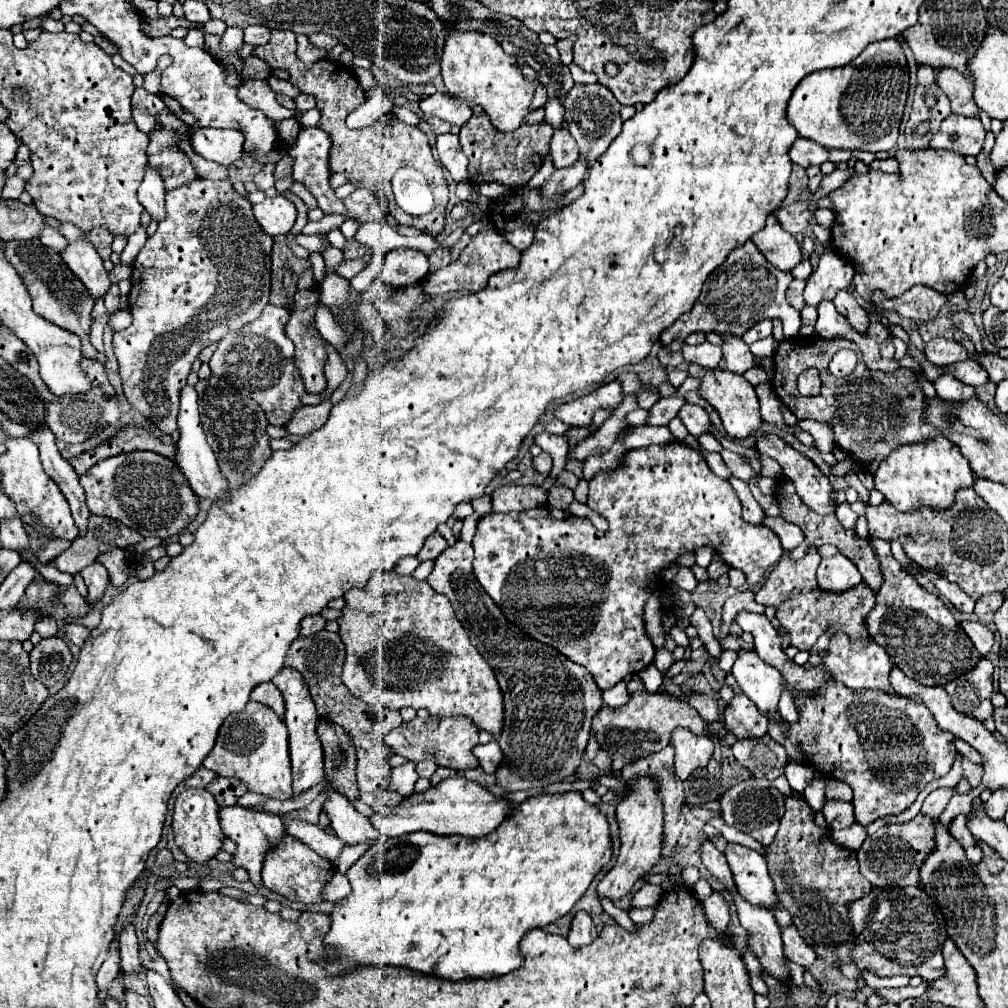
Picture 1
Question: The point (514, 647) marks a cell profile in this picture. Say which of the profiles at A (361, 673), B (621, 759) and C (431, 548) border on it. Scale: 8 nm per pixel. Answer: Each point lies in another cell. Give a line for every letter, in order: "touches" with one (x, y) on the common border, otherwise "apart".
A: touches (475, 648)
B: touches (593, 719)
C: touches (440, 552)

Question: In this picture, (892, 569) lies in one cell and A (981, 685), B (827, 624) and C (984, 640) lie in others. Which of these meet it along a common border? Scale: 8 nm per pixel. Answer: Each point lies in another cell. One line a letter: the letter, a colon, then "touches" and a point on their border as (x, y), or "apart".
A: touches (966, 672)
B: touches (867, 615)
C: touches (969, 639)

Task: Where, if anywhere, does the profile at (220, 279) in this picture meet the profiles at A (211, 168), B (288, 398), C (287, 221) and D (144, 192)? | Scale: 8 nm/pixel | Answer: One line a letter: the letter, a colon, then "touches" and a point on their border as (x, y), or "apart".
A: touches (213, 180)
B: touches (245, 324)
C: touches (259, 223)
D: touches (165, 208)

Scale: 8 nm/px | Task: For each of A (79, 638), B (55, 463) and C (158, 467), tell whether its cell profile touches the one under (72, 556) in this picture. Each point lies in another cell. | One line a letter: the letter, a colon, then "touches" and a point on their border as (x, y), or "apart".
A: apart
B: touches (87, 528)
C: touches (121, 522)

